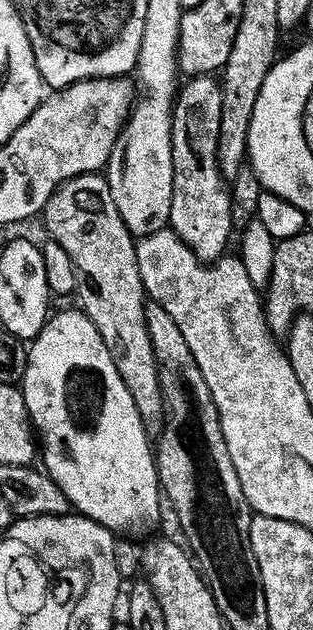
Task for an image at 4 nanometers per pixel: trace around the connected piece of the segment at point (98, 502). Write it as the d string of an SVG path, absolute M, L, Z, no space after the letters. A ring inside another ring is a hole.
M74 308L52 312L27 351L21 388L41 446L41 465L82 516L101 523L116 535L143 539L158 530L155 528L159 525L161 502L153 445L147 442L148 426L133 403L133 395L129 395L129 387L125 387L117 367L113 367L113 355L109 355L101 331L93 327L93 319L82 308Z

